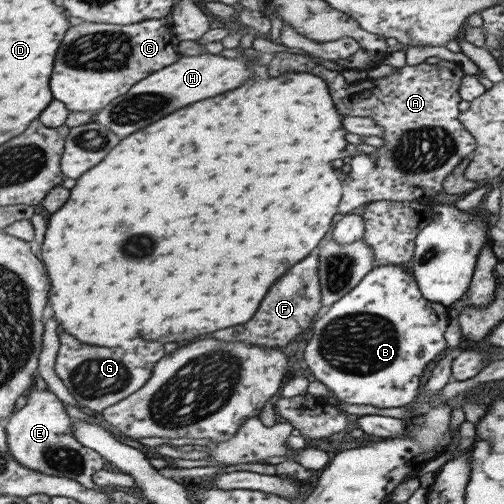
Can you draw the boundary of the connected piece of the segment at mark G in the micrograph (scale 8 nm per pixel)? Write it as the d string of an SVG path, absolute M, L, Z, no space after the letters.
M62 332L54 370L80 407L87 406L100 413L141 389L152 376L154 364L162 356L164 356L164 346L160 342L148 342L144 338L136 338L134 346L128 348L124 346L104 348L78 342L74 336Z

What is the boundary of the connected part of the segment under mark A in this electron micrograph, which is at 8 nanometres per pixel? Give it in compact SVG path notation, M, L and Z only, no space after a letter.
M280 50L276 53L268 64L270 76L278 76L284 72L309 72L322 78L328 90L330 97L334 102L336 111L343 117L368 117L375 120L384 128L383 136L386 141L384 147L380 147L372 156L376 161L376 167L372 173L362 179L352 179L345 177L343 179L342 200L339 202L338 217L360 212L369 202L376 201L416 201L423 200L430 202L440 192L443 192L443 180L453 172L456 165L459 165L466 157L469 157L476 148L474 137L466 130L466 127L460 122L460 109L458 105L461 101L459 88L465 75L462 67L453 61L441 60L436 64L420 63L414 66L404 65L396 73L380 79L370 79L348 83L342 73L336 70L328 69L328 66L320 65L320 62L312 61L308 55L288 53L288 50Z

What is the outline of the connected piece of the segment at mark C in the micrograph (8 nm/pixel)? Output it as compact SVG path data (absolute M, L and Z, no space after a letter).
M165 17L145 19L144 22L128 26L84 21L68 30L56 54L50 90L54 98L64 102L66 108L72 112L97 112L118 95L126 94L139 80L178 61L182 55L180 50L176 50L177 43L178 38L171 31L171 24Z

